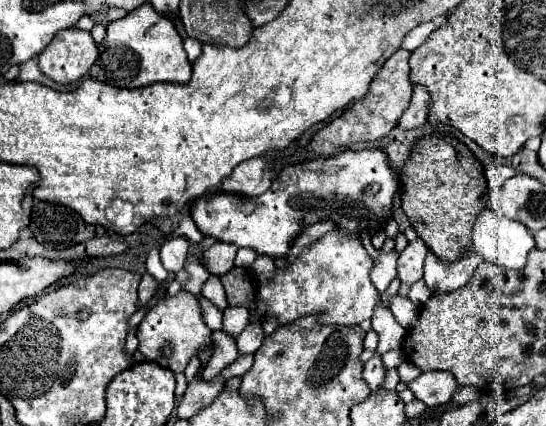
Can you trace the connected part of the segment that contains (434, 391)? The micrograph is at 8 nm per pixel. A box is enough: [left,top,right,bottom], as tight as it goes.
[407,372,459,406]

